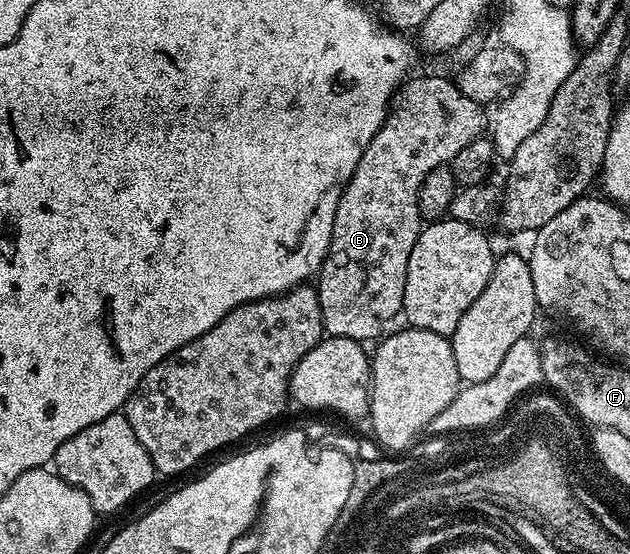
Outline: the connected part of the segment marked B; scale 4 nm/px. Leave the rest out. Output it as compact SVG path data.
M415 77L400 86L397 92L393 94L393 103L389 107L389 114L385 116L385 121L379 127L377 134L371 139L371 143L367 143L367 147L363 151L363 159L359 159L359 167L355 167L355 175L351 175L351 179L341 192L339 207L335 207L333 238L329 244L325 262L321 265L321 271L315 278L315 288L319 295L319 307L323 311L325 333L330 337L355 339L362 343L370 343L369 341L373 340L373 342L376 342L382 336L384 322L402 312L403 291L407 287L407 259L411 259L411 247L415 247L423 228L423 218L419 207L419 199L417 198L419 187L423 183L423 179L427 179L427 175L431 175L431 171L435 171L435 167L449 165L453 157L459 155L459 151L463 151L463 147L467 147L467 143L474 141L482 132L481 125L477 122L477 116L480 115L482 106L467 95L463 95L463 91L450 78L448 81L445 77Z

